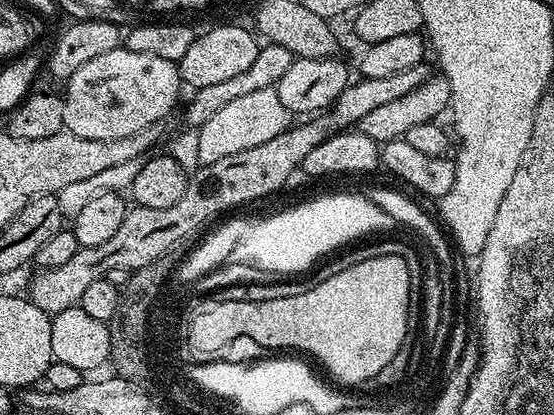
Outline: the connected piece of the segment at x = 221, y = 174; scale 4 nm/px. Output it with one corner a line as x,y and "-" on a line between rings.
421,63
413,66
413,70
393,74
393,78
359,78
356,84
355,81
348,83
347,89
330,108
314,118
304,119
307,120
304,124
292,123
291,127
277,134
277,138
269,138
269,142
261,142
261,146
253,146
253,150
241,150
241,154
229,154
229,158
221,158
221,162
199,166
188,175
185,194
181,194
181,199
173,206
165,206
165,210
132,207
125,222
121,222
109,242
101,242
101,246
92,248
80,248
73,258
69,258
69,262
65,262
65,266
38,269
25,291
26,299
48,314
76,307
87,287
107,277
109,270
114,267
134,272
136,268
149,266
167,252
178,249
178,244
186,236
201,231
203,224
210,220
218,221
223,216
222,212
231,214
235,212
234,208
242,204
251,204
254,200
273,195
278,188
286,186
287,179
295,171
298,173
302,169
305,158
315,146
321,145
337,132
354,129
361,118
365,118
365,114
371,113
377,106
417,90
417,86
427,81
427,67
426,63

